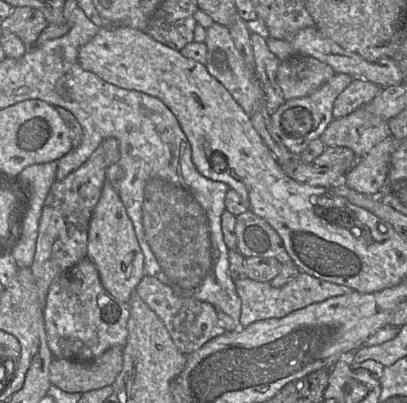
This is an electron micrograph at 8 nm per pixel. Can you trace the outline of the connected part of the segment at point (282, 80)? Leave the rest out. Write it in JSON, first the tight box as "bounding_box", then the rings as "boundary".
{"bounding_box":[276,54,335,101],"boundary":[[[297,54],[280,62],[276,81],[286,101],[312,94],[334,75],[335,71],[329,65],[313,57]]]}

